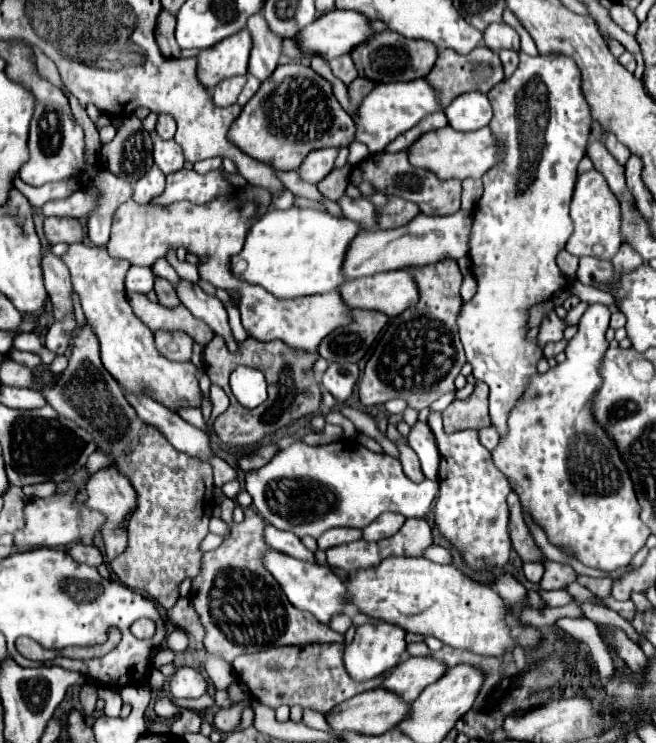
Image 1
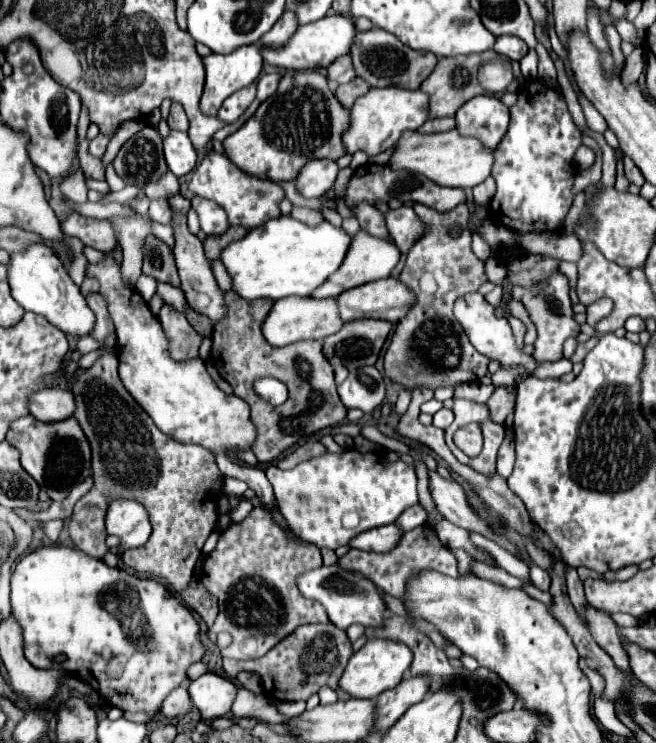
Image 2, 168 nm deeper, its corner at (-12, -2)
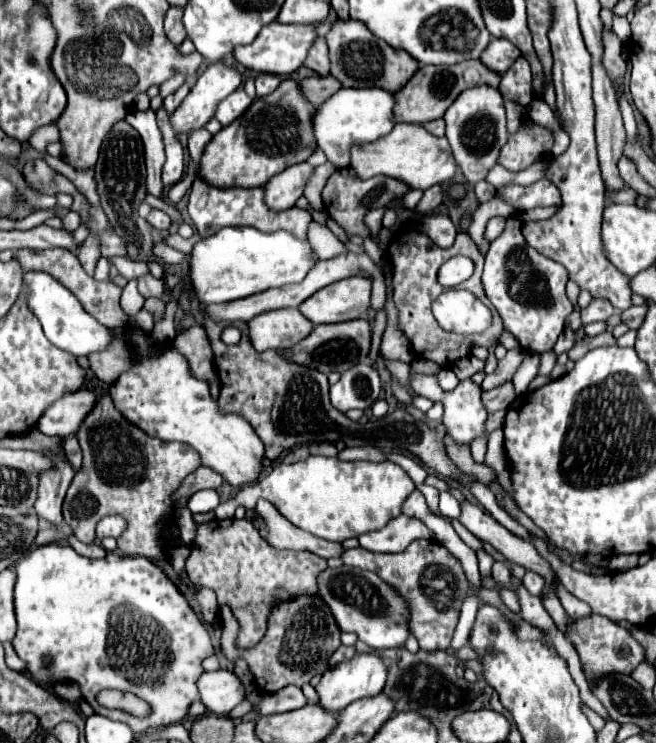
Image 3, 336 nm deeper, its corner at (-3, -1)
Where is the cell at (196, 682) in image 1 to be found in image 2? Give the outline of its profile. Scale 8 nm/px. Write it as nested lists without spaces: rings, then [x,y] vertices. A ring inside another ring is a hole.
[[[204,673],[190,683],[188,693],[204,719],[216,719],[230,711],[238,687],[216,673]]]

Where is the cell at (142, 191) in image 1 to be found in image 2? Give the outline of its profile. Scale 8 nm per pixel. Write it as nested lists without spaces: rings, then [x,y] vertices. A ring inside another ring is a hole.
[[[152,199],[148,215],[156,223],[170,223],[172,221],[172,211],[170,211],[170,205],[166,199]]]

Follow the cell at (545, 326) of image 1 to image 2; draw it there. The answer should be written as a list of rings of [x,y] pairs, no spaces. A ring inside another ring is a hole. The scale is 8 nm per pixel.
[[[554,273],[540,287],[534,287],[534,289],[516,287],[514,297],[524,303],[524,307],[530,313],[530,319],[534,321],[534,325],[538,329],[538,339],[534,343],[534,359],[538,363],[562,359],[564,341],[572,335],[578,335],[578,331],[580,331],[578,323],[574,321],[574,313],[572,313],[572,301],[570,301],[570,295],[568,295],[568,279],[562,273]]]

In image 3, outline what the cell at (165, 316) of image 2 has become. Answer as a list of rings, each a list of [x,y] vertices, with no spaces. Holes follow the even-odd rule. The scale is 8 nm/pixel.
[[[145,274],[145,276],[137,278],[137,284],[139,284],[139,292],[141,292],[145,298],[149,298],[149,296],[159,296],[159,298],[161,298],[163,292],[165,292],[163,280],[159,280],[159,278],[151,276],[151,274]]]

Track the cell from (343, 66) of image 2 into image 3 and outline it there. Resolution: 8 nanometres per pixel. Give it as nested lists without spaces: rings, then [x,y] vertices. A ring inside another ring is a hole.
[[[315,38],[305,62],[307,68],[315,70],[319,76],[327,76],[329,74],[329,48],[325,44],[325,38]]]

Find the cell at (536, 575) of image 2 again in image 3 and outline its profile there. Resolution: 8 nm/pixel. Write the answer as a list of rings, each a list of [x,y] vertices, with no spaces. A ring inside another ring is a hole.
[[[527,572],[525,578],[523,578],[523,586],[525,586],[531,594],[539,596],[541,590],[543,590],[543,586],[545,586],[545,580],[543,580],[539,574],[535,574],[535,572]]]

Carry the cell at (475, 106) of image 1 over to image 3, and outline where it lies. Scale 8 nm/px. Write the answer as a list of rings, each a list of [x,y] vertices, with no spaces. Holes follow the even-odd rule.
[[[475,86],[463,90],[459,98],[445,112],[447,122],[447,140],[451,144],[453,156],[459,162],[459,168],[467,182],[479,182],[487,176],[487,172],[497,164],[499,150],[507,142],[505,128],[505,106],[497,88],[491,86]]]

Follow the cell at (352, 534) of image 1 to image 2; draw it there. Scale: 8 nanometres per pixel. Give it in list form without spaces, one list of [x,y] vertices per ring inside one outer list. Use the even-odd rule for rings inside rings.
[[[384,525],[384,527],[376,527],[372,531],[364,531],[364,533],[356,535],[356,539],[350,539],[348,545],[354,549],[384,553],[396,545],[400,535],[402,535],[402,531],[396,525]]]

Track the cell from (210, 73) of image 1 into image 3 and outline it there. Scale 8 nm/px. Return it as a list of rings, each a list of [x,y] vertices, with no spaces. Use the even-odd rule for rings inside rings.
[[[223,58],[221,62],[209,64],[207,70],[197,78],[197,82],[195,82],[195,86],[191,88],[191,92],[187,94],[187,98],[179,104],[179,108],[177,108],[173,114],[169,114],[171,128],[175,130],[177,136],[181,136],[181,134],[191,134],[193,130],[203,128],[203,126],[213,118],[219,102],[239,88],[239,84],[241,84],[241,74],[239,74],[237,70],[233,70],[233,64],[235,64],[235,58]]]

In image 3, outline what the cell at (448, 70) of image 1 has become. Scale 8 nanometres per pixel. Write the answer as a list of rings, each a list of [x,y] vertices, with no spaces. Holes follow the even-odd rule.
[[[467,60],[455,66],[421,66],[413,78],[395,92],[395,122],[419,122],[425,124],[429,120],[443,118],[445,110],[455,102],[455,98],[461,94],[461,90],[467,90],[479,82],[485,82],[489,86],[499,84],[499,76],[491,70],[487,70],[479,60]]]

